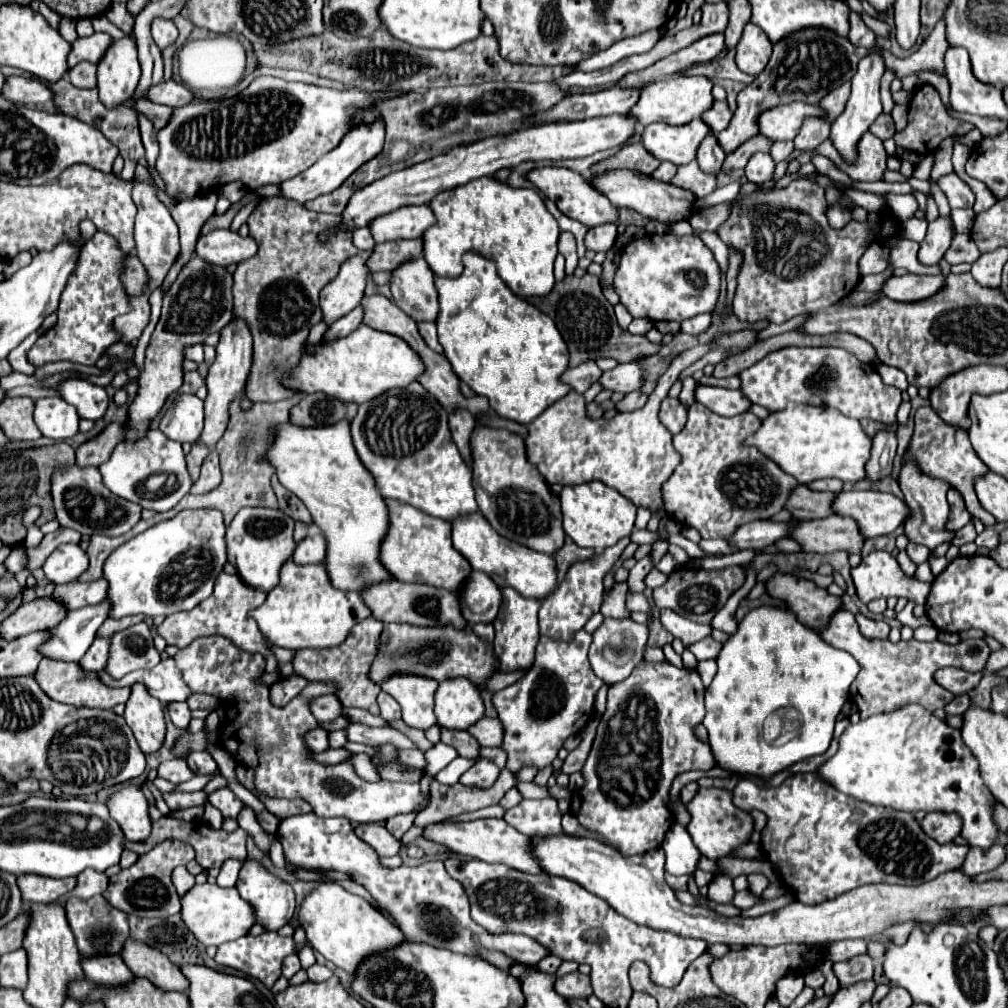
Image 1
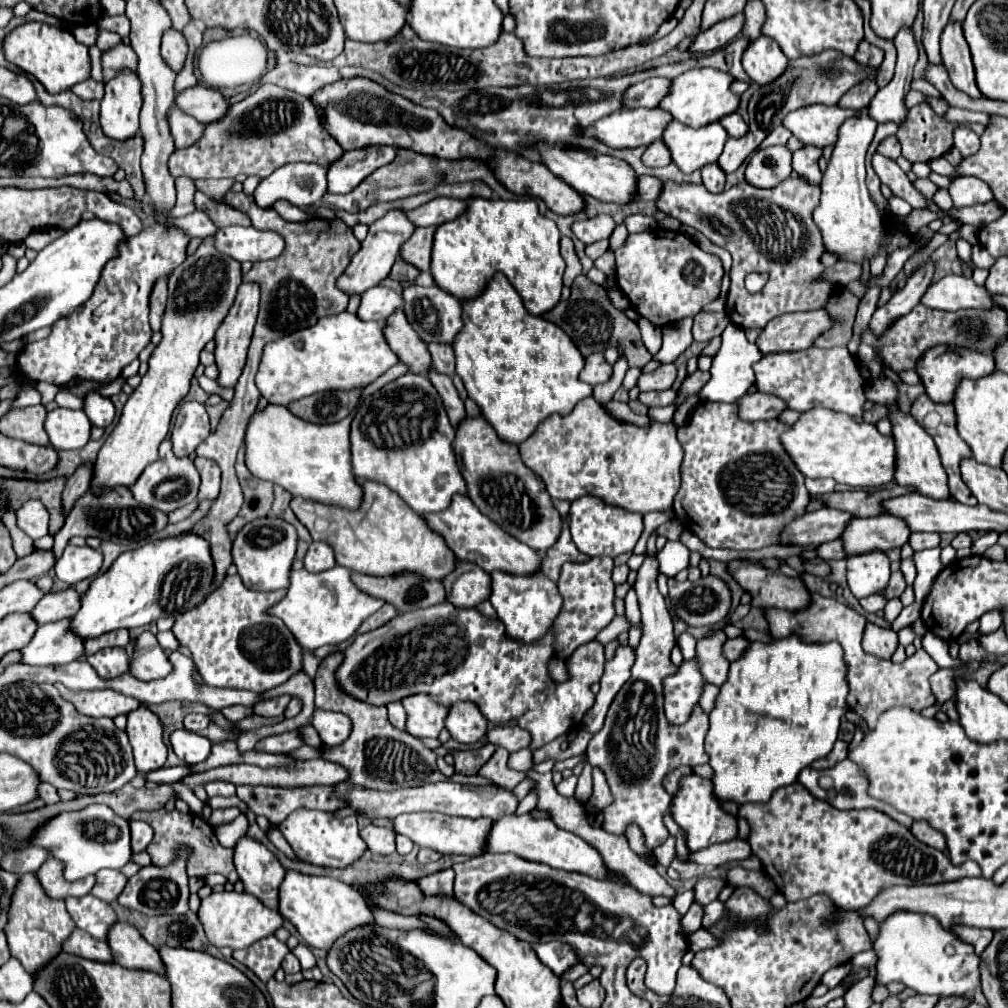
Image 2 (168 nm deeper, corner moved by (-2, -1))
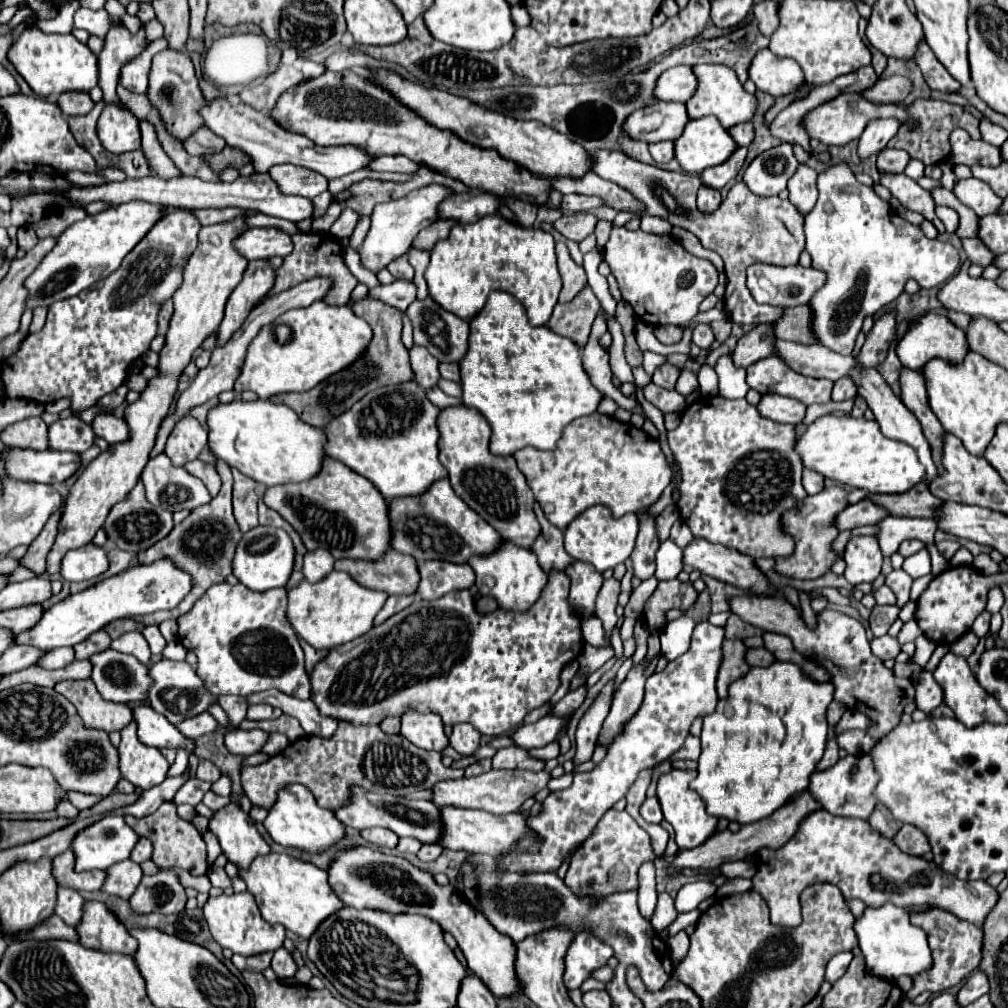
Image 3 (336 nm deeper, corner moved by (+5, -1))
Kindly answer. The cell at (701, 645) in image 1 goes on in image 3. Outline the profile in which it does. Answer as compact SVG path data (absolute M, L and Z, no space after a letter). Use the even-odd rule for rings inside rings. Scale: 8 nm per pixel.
M748 648L744 660L748 666L768 666L774 662L774 656L766 648Z

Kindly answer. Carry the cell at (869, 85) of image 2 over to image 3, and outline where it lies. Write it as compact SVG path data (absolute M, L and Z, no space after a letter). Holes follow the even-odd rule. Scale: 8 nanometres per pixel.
M890 76L890 78L878 78L876 84L862 92L862 98L868 98L872 104L882 102L902 102L904 96L910 90L910 80L904 76Z

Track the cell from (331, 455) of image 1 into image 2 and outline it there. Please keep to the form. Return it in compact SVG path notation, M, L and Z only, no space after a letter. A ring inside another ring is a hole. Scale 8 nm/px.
M267 404L263 410L255 410L247 424L245 466L253 476L279 484L291 496L355 510L361 504L361 488L353 480L349 466L351 418L353 414L335 424L309 424L291 414L287 406Z

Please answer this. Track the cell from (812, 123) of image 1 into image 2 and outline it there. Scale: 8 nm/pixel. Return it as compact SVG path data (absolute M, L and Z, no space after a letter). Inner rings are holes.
M805 146L797 152L793 152L793 170L805 178L807 184L813 184L813 186L819 186L821 184L821 170L817 166L817 160L821 156L821 148L817 146Z

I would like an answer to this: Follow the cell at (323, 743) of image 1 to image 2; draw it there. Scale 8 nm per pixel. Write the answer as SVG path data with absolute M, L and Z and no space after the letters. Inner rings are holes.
M285 732L285 734L277 734L277 736L267 736L263 740L259 740L255 744L255 750L261 752L269 752L269 754L287 754L295 748L303 746L303 740L297 732Z

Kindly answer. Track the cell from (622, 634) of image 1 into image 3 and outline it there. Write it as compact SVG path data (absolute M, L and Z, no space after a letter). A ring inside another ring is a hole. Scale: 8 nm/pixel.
M608 680L604 684L602 692L592 702L592 706L580 718L578 730L576 730L576 756L574 756L574 764L590 760L590 756L592 756L592 752L596 748L596 738L598 738L598 732L602 728L602 722L604 722L604 718L606 718L606 714L610 710L612 692L614 692L614 680Z

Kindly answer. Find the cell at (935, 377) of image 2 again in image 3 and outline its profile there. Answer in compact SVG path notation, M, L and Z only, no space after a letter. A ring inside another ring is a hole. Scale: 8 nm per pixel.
M928 314L924 318L920 318L916 324L910 324L906 334L902 336L902 340L896 346L896 354L902 362L902 366L910 368L914 372L922 372L924 370L922 366L926 366L926 362L930 362L934 358L946 360L948 364L962 364L968 352L970 352L970 346L968 346L964 330L954 326L948 318L942 318L936 314Z

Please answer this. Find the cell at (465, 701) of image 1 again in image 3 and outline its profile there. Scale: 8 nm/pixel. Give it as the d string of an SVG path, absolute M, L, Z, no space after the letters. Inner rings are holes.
M454 724L450 746L462 756L470 756L480 746L480 732L470 724Z

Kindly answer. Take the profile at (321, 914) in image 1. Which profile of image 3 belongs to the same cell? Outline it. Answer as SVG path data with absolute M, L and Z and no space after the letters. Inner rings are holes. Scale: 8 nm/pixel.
M270 852L268 858L256 858L256 862L252 862L248 870L240 870L240 876L246 882L248 892L254 894L266 922L282 924L286 930L306 940L328 916L344 908L344 902L338 900L328 884L328 872L308 862L300 862L288 854Z

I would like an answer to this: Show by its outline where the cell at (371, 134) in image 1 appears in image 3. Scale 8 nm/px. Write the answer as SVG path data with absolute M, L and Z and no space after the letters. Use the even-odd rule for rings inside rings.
M376 156L370 160L370 164L366 166L368 170L376 170L376 172L404 172L404 174L412 174L414 170L418 170L418 164L412 160L406 160L404 156Z

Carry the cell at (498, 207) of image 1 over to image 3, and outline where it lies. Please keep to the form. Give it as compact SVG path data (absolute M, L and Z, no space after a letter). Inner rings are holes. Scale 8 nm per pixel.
M488 214L474 224L456 224L450 236L432 248L424 278L432 300L462 320L478 314L492 290L504 290L526 308L532 326L544 326L550 320L562 288L552 234L524 228L500 214Z

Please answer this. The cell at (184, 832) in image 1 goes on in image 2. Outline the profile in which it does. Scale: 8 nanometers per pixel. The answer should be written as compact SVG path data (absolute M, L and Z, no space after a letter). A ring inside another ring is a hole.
M161 808L157 812L137 812L137 814L133 814L133 818L147 822L155 830L155 838L147 848L155 866L169 866L169 862L173 862L177 858L179 846L191 846L193 848L193 876L205 878L207 874L223 874L231 884L235 884L239 880L235 864L233 864L233 850L223 848L219 844L211 824L205 822L201 816L181 814L177 810L169 812L169 810Z

